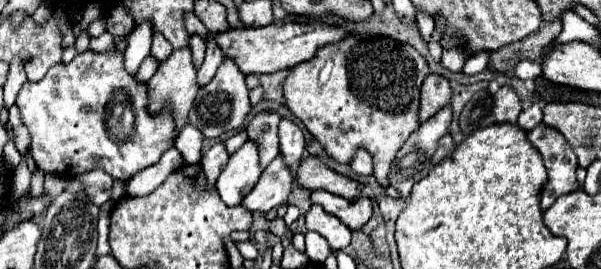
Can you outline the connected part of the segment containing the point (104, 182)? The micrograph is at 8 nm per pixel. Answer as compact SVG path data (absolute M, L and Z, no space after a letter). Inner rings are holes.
M96 168L96 170L90 170L90 172L78 174L78 176L74 176L74 180L84 186L84 192L86 192L86 196L90 198L92 204L100 206L110 198L110 188L112 188L114 178L110 174L106 174L104 170Z

